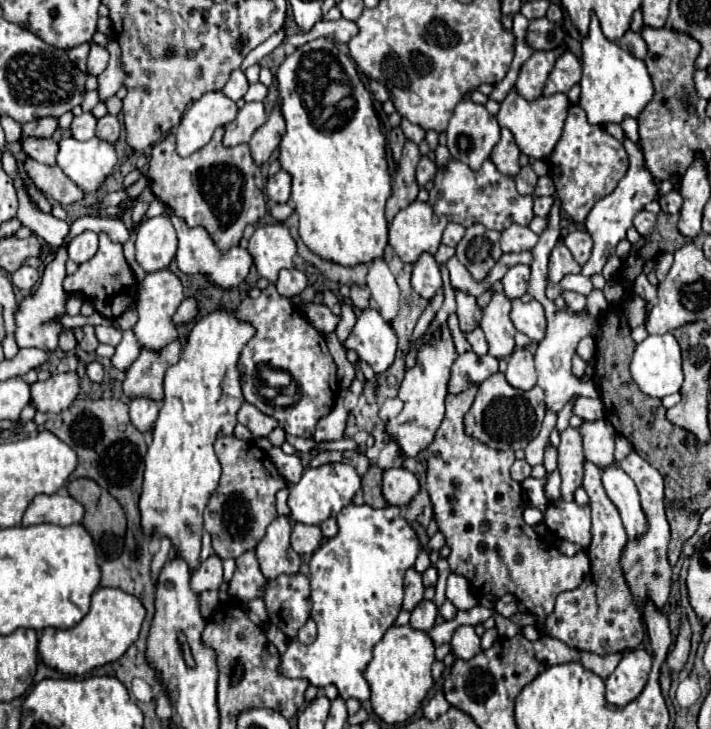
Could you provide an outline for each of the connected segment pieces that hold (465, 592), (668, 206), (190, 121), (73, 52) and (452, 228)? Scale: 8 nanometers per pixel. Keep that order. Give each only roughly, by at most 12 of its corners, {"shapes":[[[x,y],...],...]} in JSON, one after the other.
{"shapes":[[[451,573],[447,579],[447,599],[469,611],[477,605],[467,579]],[[669,191],[659,199],[663,213],[679,213],[681,195]],[[221,91],[197,99],[177,127],[177,153],[189,157],[231,123],[237,105]],[[91,43],[69,49],[69,59],[85,73]],[[449,223],[443,233],[443,243],[457,247],[465,235],[465,227]]]}

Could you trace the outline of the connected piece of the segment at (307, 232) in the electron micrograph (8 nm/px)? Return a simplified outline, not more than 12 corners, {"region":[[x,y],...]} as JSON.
{"region":[[353,59],[279,65],[281,169],[303,243],[383,257],[391,175]]}

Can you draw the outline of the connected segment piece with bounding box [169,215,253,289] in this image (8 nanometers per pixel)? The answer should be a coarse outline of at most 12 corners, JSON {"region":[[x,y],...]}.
{"region":[[171,215],[183,273],[231,289],[253,267],[247,249],[219,251],[203,227]]}

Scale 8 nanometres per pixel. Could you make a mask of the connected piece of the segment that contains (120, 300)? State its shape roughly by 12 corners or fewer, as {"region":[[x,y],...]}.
{"region":[[99,233],[99,251],[65,277],[97,313],[115,321],[139,283],[123,247]]}

